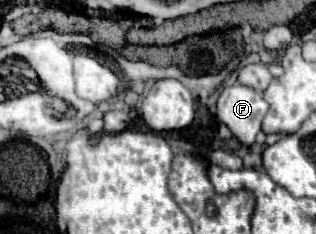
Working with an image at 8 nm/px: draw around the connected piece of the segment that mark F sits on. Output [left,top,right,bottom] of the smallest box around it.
[217,83,269,145]

